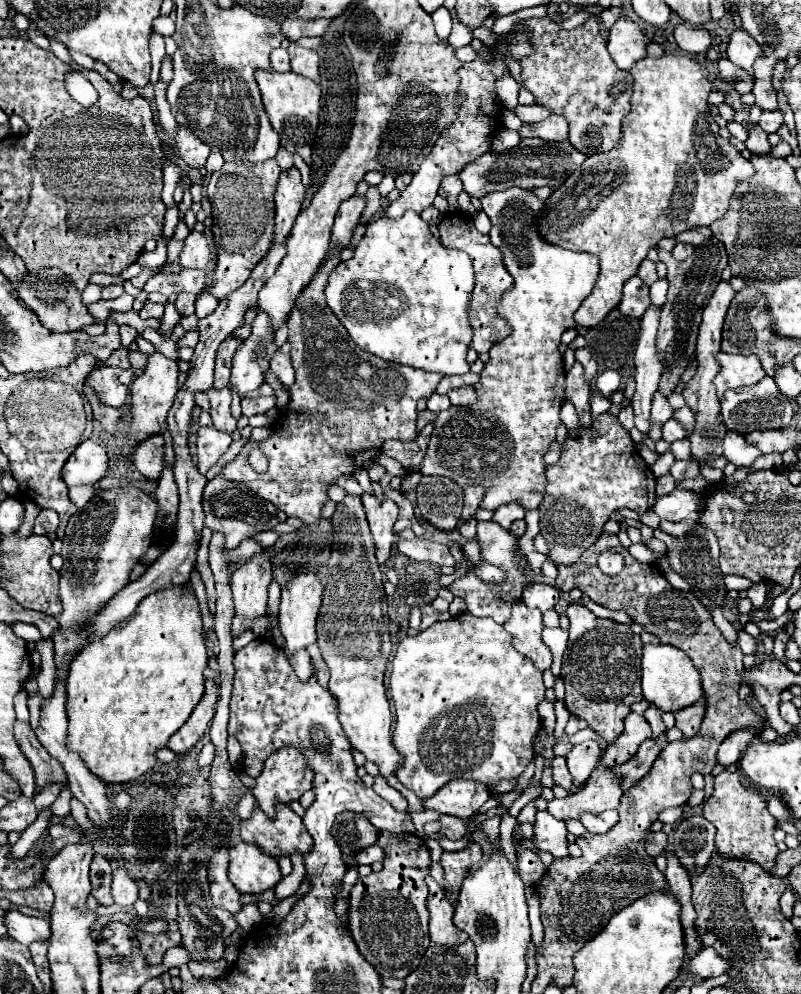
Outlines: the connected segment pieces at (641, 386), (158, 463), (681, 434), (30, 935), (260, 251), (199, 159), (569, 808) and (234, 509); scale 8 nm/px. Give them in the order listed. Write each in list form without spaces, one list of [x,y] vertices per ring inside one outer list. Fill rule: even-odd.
[[[648,306],[648,310],[644,312],[640,338],[634,354],[636,392],[632,398],[632,408],[636,414],[634,418],[636,428],[644,434],[650,430],[650,404],[652,404],[654,392],[658,390],[660,376],[664,372],[664,364],[660,364],[660,350],[656,348],[660,310],[662,306]]]
[[[160,434],[142,440],[132,448],[128,458],[134,462],[138,472],[142,472],[150,480],[158,480],[164,468],[164,438]]]
[[[668,420],[664,426],[662,426],[662,440],[666,440],[666,442],[676,442],[676,440],[682,440],[682,438],[686,438],[686,432],[684,432],[684,426],[680,424],[680,422],[676,422],[676,420]]]
[[[18,908],[6,910],[4,924],[8,934],[18,940],[20,944],[28,946],[34,940],[46,940],[50,938],[50,924],[44,918],[34,918],[34,916],[24,916],[20,914]]]
[[[276,160],[260,164],[226,162],[220,172],[210,176],[206,192],[212,202],[212,234],[218,248],[218,266],[212,276],[212,286],[206,290],[216,298],[226,298],[240,288],[252,268],[266,256],[274,234],[274,192],[278,176],[280,166]]]
[[[180,126],[178,136],[176,136],[176,146],[180,150],[180,158],[190,168],[198,168],[198,170],[204,168],[204,164],[208,160],[208,154],[210,154],[210,148],[206,144],[202,144],[188,128]]]
[[[596,768],[584,790],[566,798],[550,800],[548,810],[550,814],[556,810],[560,820],[578,820],[580,812],[604,812],[606,808],[618,808],[620,796],[620,776],[612,774],[608,768]]]
[[[216,476],[214,480],[206,484],[202,504],[204,504],[204,514],[206,514],[206,520],[204,520],[206,526],[210,530],[216,528],[216,532],[222,532],[226,536],[228,550],[236,550],[242,540],[250,538],[252,534],[272,530],[278,524],[278,518],[276,518],[278,508],[274,504],[268,504],[268,500],[262,500],[260,496],[256,496],[256,492],[252,492],[244,484],[226,480],[224,476]]]

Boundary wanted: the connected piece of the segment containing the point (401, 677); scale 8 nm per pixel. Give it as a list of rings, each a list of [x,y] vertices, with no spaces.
[[[462,614],[460,620],[434,622],[418,636],[402,638],[390,660],[390,696],[396,708],[394,746],[404,756],[396,778],[420,800],[436,794],[454,778],[480,780],[496,786],[500,780],[518,778],[532,762],[532,744],[538,728],[538,704],[544,700],[542,672],[512,648],[512,636],[492,618]]]

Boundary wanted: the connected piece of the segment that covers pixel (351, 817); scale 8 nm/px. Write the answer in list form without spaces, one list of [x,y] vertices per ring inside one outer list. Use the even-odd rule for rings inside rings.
[[[342,812],[336,816],[332,826],[332,836],[342,850],[342,858],[346,866],[356,864],[356,852],[372,846],[378,838],[378,830],[360,814]]]

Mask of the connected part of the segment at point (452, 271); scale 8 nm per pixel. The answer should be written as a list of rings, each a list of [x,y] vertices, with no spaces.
[[[406,212],[394,220],[380,216],[366,226],[366,234],[360,240],[354,256],[340,262],[330,274],[326,286],[326,304],[340,318],[352,340],[366,352],[414,368],[440,374],[468,374],[470,364],[466,362],[466,350],[472,340],[472,324],[468,318],[468,306],[474,290],[472,260],[466,252],[450,250],[442,246],[428,230],[428,222],[418,212]]]

